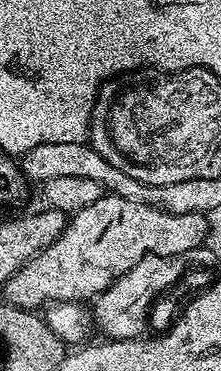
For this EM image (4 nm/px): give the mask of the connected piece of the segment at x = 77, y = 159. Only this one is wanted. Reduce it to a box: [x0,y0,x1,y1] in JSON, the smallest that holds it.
[19,141,191,214]

